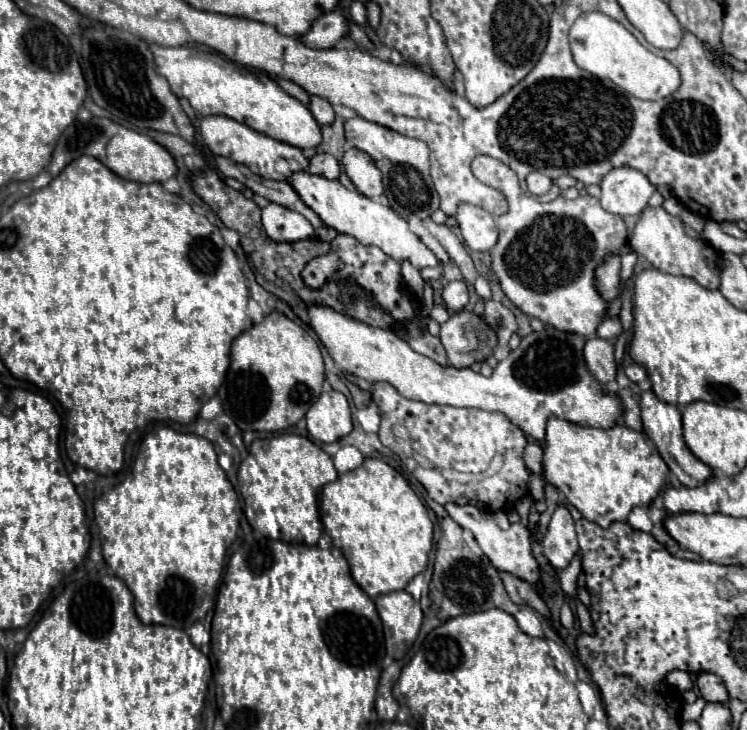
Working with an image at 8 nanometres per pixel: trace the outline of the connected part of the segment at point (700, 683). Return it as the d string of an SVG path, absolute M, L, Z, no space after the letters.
M702 672L696 680L696 686L700 690L700 696L706 700L706 702L722 702L726 704L728 702L728 692L722 684L722 680L716 676L716 674L708 674L708 672Z

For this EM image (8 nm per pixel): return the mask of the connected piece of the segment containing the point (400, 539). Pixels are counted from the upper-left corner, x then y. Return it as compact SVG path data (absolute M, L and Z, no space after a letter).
M368 458L368 466L360 466L352 472L338 476L336 482L330 482L322 488L320 494L320 518L324 532L332 538L332 544L342 550L350 564L354 582L370 596L404 590L406 584L420 572L426 570L428 552L432 550L432 522L428 510L408 486L408 482L386 462L378 458Z

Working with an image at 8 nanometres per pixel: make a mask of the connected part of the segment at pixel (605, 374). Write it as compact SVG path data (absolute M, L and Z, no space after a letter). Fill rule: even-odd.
M592 338L584 346L584 358L592 376L608 384L616 378L616 362L614 362L614 340Z

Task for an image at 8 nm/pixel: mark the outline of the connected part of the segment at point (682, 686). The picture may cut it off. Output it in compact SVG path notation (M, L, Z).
M674 670L668 674L668 684L672 684L678 692L686 692L686 690L692 690L694 684L690 680L690 674L688 672L680 672L680 670Z

